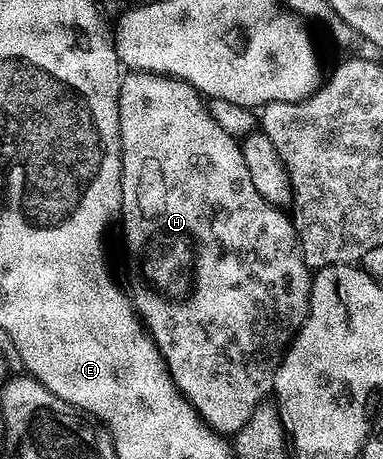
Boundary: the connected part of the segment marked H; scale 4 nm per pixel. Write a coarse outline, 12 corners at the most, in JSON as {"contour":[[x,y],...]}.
{"contour":[[129,71],[133,308],[216,433],[311,271],[194,85]]}

